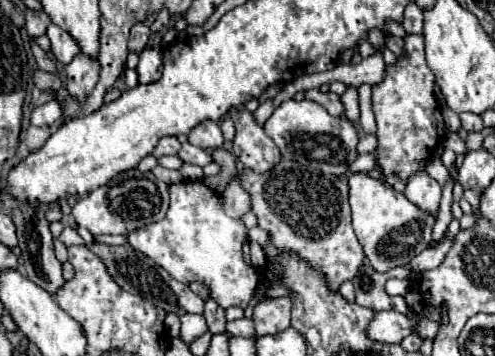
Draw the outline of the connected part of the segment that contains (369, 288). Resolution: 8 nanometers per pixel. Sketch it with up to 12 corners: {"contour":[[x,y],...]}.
{"contour":[[363,265],[353,279],[357,303],[373,311],[393,309],[385,283],[409,269],[377,273]]}

